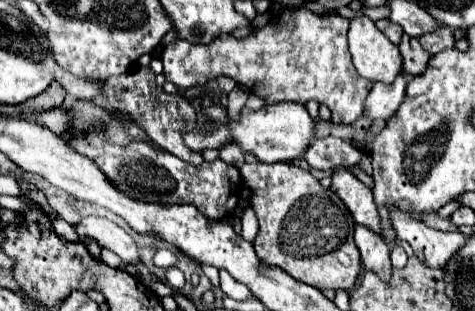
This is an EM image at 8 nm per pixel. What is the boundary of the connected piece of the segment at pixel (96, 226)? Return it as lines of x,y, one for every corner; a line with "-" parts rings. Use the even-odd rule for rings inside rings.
85,217
75,225
79,237
95,239
103,249
117,253
125,263
137,263
139,253
135,241
113,221
103,217

